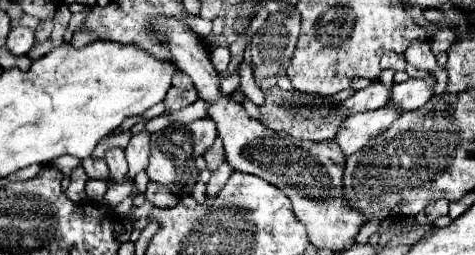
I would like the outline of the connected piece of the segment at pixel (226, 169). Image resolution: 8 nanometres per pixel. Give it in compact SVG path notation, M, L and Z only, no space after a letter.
M225 158L225 160L221 162L221 166L219 166L215 172L211 172L211 180L207 182L207 196L215 196L215 194L225 186L225 182L227 182L229 176L231 176L231 172L233 172L233 166L231 166L229 160Z

